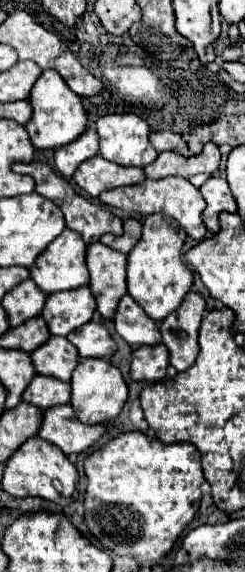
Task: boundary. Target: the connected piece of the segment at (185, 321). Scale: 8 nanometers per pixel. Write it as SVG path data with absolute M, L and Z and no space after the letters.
M190 291L182 305L158 323L164 345L170 351L170 365L178 373L194 365L198 355L198 329L206 309L206 301L200 293Z

